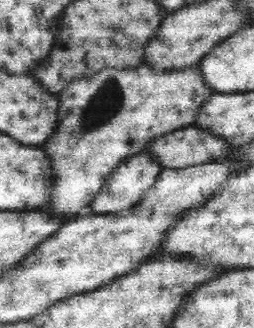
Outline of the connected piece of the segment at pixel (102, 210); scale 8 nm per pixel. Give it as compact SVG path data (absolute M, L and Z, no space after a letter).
M147 150L128 157L109 173L103 187L97 192L97 195L90 203L88 210L90 213L95 214L112 214L131 209L142 200L143 194L147 189L155 185L159 173L163 170L164 167Z

